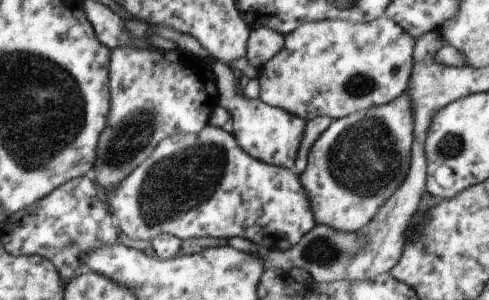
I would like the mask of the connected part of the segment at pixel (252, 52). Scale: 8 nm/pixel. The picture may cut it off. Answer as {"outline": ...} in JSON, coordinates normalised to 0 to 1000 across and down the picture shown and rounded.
{"outline":[[[542,90],[513,97],[501,190],[507,197],[511,217],[532,233],[569,173],[575,173],[581,140],[583,120],[560,100],[550,100]]]}

